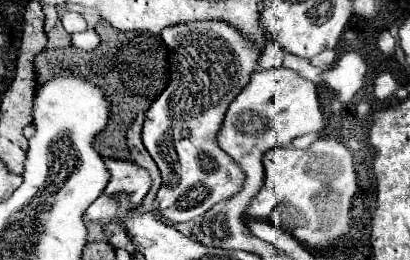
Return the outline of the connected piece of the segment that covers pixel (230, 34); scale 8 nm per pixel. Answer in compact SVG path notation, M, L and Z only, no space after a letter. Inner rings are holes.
M204 20L168 26L160 32L170 62L170 84L146 110L142 140L162 172L158 210L170 222L188 222L242 188L242 168L216 144L224 114L236 94L246 88L258 66L260 48L228 22ZM168 130L172 146L168 146Z

